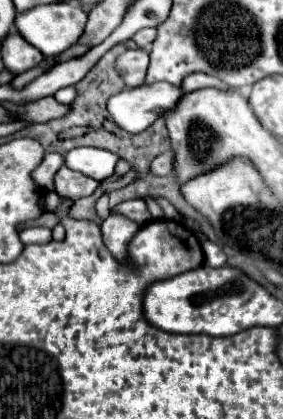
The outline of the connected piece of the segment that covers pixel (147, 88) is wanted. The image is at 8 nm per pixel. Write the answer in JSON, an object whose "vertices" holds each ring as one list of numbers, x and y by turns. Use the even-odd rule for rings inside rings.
{"vertices":[[152,83,140,87,126,87,108,99,108,111,118,127,128,133,146,131,168,107,178,103,184,91,170,83]]}

